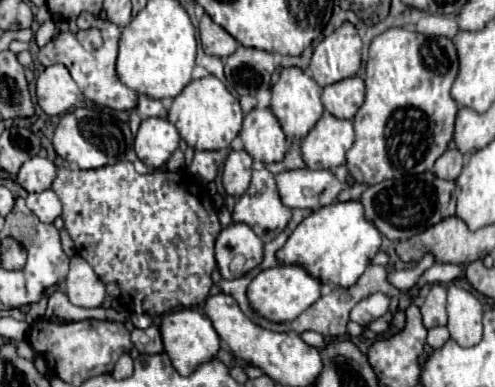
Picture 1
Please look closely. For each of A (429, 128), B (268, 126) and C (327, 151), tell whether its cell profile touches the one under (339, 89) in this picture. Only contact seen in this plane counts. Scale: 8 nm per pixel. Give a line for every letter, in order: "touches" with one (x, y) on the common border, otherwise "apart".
A: touches (364, 99)
B: apart
C: touches (338, 117)

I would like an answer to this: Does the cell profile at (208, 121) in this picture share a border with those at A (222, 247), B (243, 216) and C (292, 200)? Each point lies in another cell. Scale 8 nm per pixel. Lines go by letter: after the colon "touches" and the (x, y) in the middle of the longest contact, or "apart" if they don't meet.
A: apart
B: apart
C: apart

